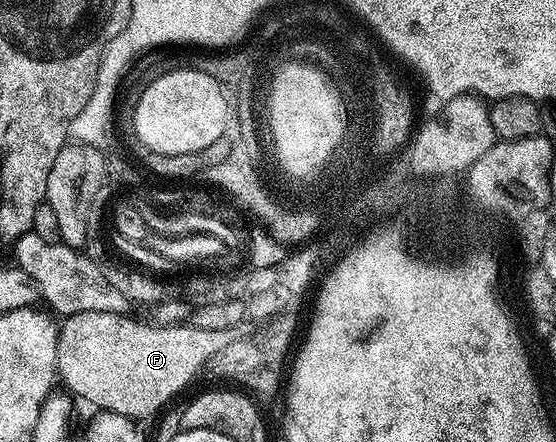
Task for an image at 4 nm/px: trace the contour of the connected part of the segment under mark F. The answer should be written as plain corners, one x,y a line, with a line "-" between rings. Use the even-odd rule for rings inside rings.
77,313
64,317
60,321
57,329
57,375
60,383
65,383
70,388
68,391
72,393
78,401
86,400
89,404
94,404
94,409
102,412
114,412
115,414
123,414
124,416
132,418
134,421
141,422
144,416
153,416
165,403
168,402
172,396
177,396
201,371
204,370
205,364
212,365
217,359
217,355
235,340
234,329
223,330
205,330
197,328
192,322
178,322
175,324
168,324
166,326
156,326
151,324
139,324
132,320
132,315
119,313

